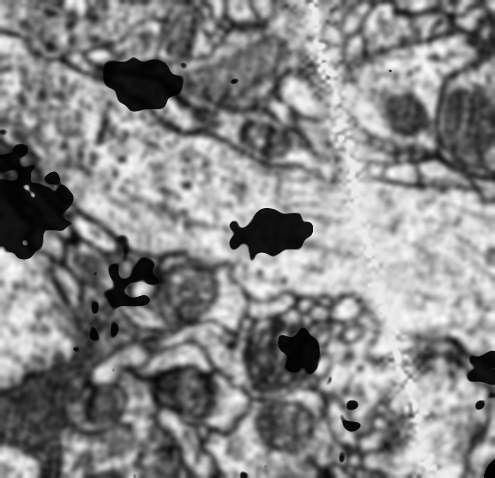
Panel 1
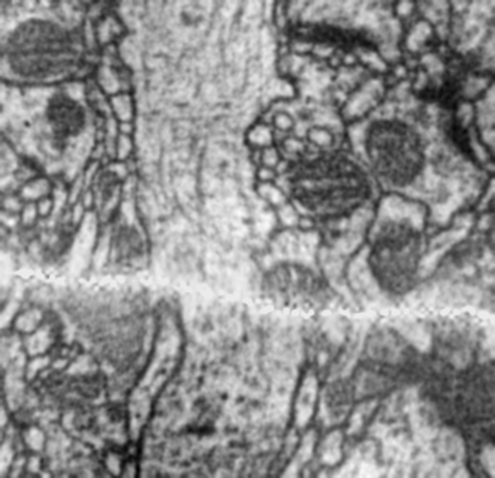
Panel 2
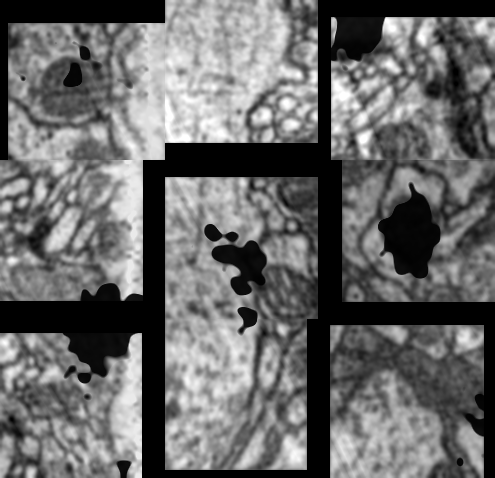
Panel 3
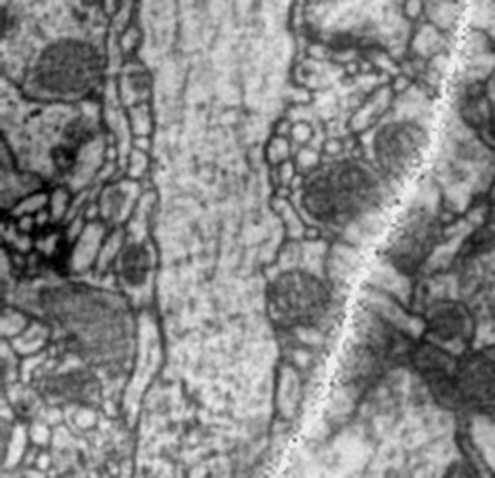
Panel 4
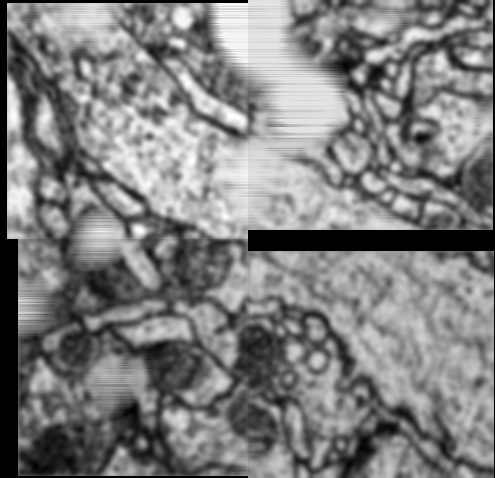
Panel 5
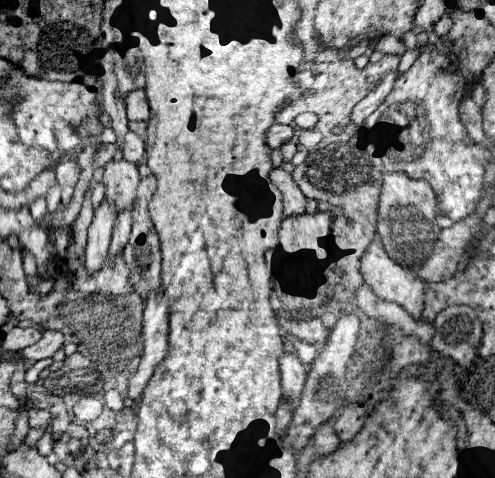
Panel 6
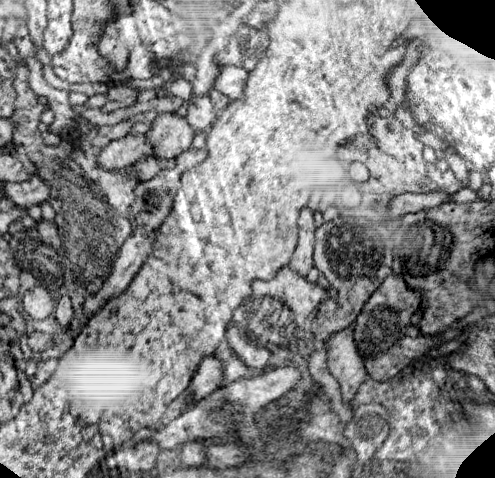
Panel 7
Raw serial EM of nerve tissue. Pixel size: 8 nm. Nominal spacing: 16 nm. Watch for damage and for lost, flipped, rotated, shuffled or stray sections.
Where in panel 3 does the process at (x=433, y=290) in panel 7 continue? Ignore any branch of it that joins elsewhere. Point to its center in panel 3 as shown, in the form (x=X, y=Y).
(x=416, y=150)

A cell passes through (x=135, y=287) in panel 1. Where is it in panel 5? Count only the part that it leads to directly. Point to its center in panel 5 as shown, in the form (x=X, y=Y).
(x=164, y=246)

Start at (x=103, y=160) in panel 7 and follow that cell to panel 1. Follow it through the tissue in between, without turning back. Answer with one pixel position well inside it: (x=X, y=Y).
(x=293, y=88)

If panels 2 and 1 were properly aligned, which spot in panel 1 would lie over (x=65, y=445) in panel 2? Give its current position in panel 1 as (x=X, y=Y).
(x=128, y=18)

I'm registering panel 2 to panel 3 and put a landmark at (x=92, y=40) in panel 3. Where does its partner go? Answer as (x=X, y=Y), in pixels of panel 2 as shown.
(x=64, y=5)

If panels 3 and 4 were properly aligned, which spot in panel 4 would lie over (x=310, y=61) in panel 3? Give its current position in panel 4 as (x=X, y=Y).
(x=314, y=81)

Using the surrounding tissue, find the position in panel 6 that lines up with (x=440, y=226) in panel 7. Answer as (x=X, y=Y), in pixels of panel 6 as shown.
(x=405, y=102)

